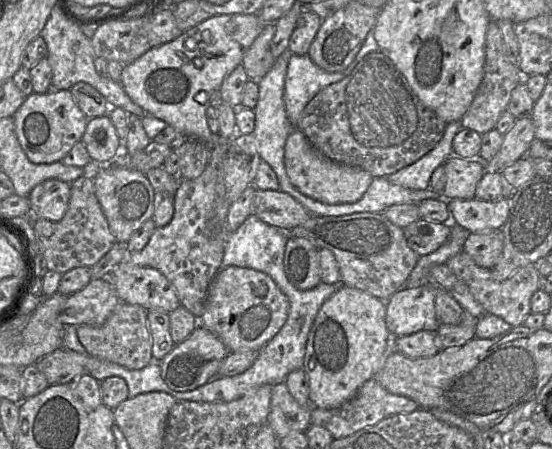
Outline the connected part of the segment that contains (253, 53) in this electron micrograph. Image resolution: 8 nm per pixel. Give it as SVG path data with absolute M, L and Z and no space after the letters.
M265 23L260 34L243 56L242 65L249 79L260 80L273 66L276 58L270 50L275 24Z

